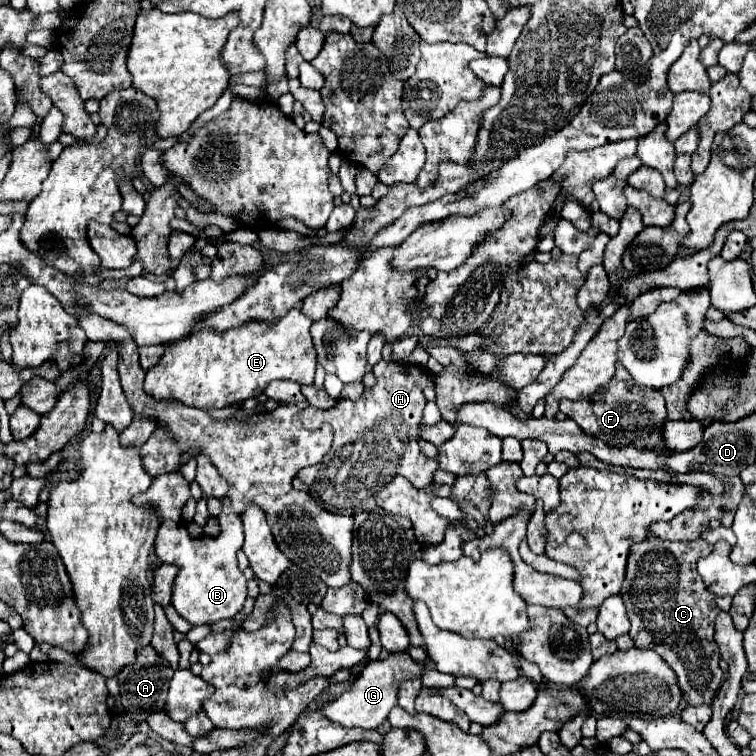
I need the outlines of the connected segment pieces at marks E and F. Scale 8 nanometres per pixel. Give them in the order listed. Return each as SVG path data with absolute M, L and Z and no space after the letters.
M294 307L276 325L246 323L224 333L194 333L188 339L170 345L164 351L160 365L146 371L144 391L156 401L176 401L210 411L258 397L264 387L276 379L310 385L316 369L310 325L312 321Z
M616 361L616 373L610 379L610 383L598 389L598 393L580 401L562 401L560 407L566 407L562 411L566 411L566 415L574 419L586 435L598 437L606 445L614 445L618 449L626 445L634 445L638 449L656 451L664 457L670 455L662 435L662 427L668 421L664 397L660 395L658 389L634 385L634 379L620 361Z

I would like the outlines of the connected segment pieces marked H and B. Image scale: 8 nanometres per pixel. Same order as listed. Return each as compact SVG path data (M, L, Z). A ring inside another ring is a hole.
M380 361L372 367L372 373L376 377L376 385L370 389L364 389L364 393L360 395L358 401L342 399L330 411L306 407L300 413L300 421L308 431L320 429L322 423L330 423L334 429L334 441L332 441L332 447L326 453L326 457L312 467L304 467L298 473L298 477L302 483L308 485L310 497L314 497L314 501L320 507L324 507L326 511L336 513L336 515L356 515L360 511L374 511L376 493L382 491L396 475L410 479L410 483L416 489L422 489L432 483L432 475L438 469L438 461L428 459L418 445L418 425L420 425L420 417L422 417L422 411L426 405L426 399L422 393L426 387L426 371L422 371L416 365L406 367L406 363Z
M180 473L156 477L146 493L134 497L134 503L142 501L152 501L152 507L160 515L160 527L154 541L156 557L180 569L172 583L172 607L192 625L212 625L220 619L232 619L242 609L248 589L236 559L244 542L243 523L241 516L230 509L228 497L222 499L222 513L217 517L222 529L218 537L188 535L186 523L180 517L180 509L186 505L186 479Z

